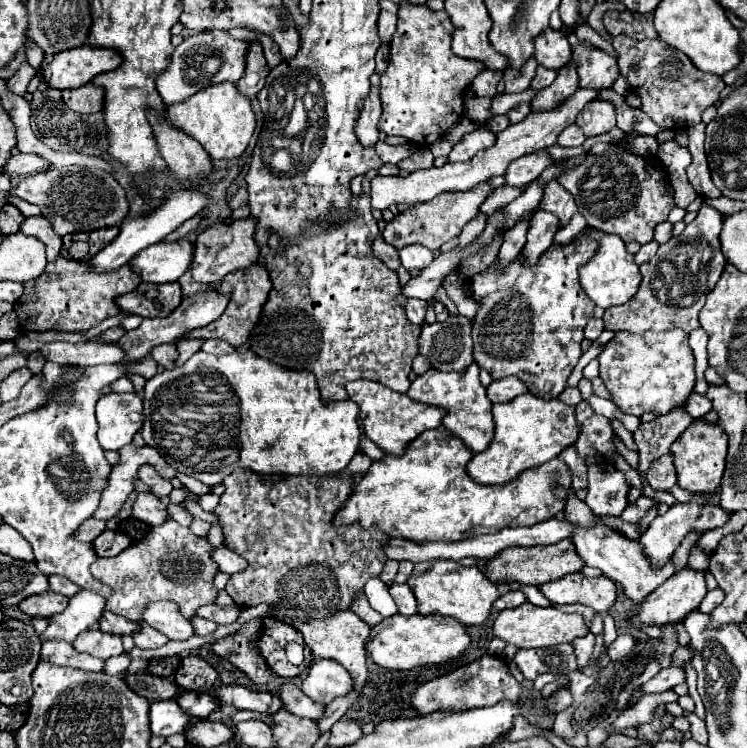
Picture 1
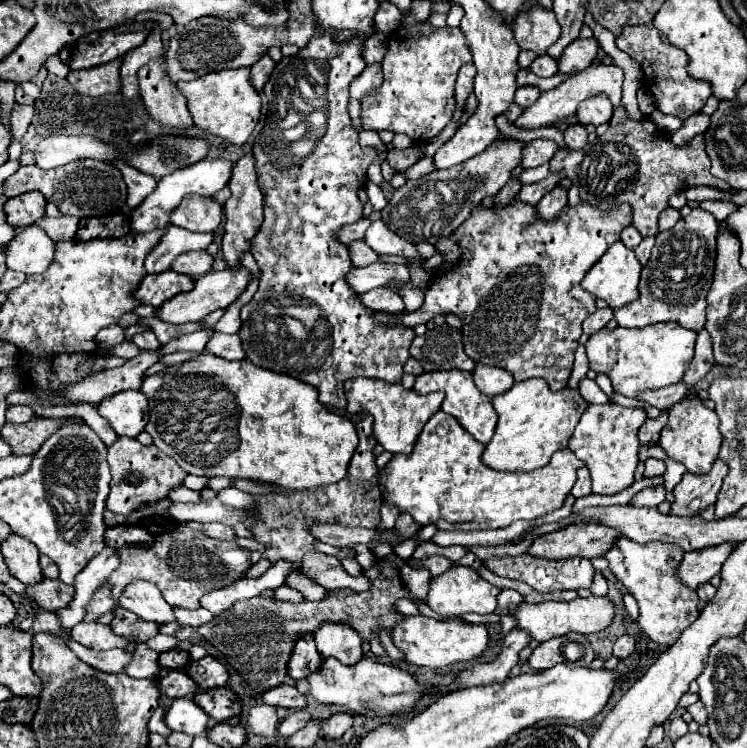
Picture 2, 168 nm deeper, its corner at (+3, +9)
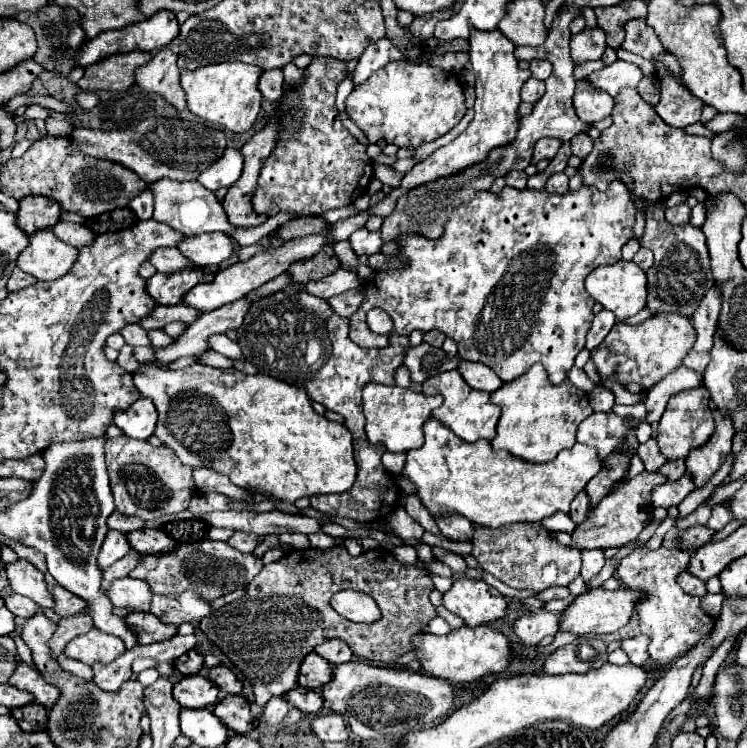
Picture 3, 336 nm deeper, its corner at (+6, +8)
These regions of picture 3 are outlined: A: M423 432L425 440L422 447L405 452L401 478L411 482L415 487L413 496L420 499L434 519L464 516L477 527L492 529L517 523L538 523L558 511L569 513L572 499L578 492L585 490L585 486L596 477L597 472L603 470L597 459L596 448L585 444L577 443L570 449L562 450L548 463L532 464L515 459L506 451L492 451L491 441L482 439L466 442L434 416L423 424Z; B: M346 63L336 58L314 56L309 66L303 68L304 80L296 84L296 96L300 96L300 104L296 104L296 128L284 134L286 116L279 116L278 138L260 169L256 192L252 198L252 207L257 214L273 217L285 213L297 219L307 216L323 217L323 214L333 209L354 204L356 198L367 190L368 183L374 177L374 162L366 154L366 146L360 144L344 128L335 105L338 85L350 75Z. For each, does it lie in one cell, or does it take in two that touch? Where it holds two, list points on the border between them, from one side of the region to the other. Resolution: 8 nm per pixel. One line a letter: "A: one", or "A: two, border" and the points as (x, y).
A: one
B: one

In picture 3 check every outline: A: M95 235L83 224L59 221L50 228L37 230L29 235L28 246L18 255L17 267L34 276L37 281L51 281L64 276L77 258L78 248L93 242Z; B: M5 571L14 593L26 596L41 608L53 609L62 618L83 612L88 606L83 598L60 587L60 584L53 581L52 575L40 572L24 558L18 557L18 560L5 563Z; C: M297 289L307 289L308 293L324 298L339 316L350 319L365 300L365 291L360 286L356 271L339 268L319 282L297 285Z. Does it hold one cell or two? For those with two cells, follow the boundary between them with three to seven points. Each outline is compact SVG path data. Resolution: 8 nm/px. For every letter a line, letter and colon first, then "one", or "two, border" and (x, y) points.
A: two, border (50, 228), (58, 238), (77, 248)
B: two, border (45, 575), (44, 580), (51, 595), (53, 608)
C: two, border (359, 286), (329, 297), (326, 300)

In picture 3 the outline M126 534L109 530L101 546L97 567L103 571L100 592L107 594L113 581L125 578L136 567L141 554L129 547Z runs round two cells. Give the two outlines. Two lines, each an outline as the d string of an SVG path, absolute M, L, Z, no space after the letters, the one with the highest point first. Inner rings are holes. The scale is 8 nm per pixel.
M117 530L107 532L97 559L97 567L100 571L105 571L129 554L131 547L125 537L126 534Z
M131 549L127 556L124 556L123 559L116 561L115 564L110 566L110 568L103 571L100 592L102 592L102 594L107 594L113 581L119 580L119 578L127 577L129 572L136 567L137 560L139 560L140 556L141 554L136 552L136 550Z

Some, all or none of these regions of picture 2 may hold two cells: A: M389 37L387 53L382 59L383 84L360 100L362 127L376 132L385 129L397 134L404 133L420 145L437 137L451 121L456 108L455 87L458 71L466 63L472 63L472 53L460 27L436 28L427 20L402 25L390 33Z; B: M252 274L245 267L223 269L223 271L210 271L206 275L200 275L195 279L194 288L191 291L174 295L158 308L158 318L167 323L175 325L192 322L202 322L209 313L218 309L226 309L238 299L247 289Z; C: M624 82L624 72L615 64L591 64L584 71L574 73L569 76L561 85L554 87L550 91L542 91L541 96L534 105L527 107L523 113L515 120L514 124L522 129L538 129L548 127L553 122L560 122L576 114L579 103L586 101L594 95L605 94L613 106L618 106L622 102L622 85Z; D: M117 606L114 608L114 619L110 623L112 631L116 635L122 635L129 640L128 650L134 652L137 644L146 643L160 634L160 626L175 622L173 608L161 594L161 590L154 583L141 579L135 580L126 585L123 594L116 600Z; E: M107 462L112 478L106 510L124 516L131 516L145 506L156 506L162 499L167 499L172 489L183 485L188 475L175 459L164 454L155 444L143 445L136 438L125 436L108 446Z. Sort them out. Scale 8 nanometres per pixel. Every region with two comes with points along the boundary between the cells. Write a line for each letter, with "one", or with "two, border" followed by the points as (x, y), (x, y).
A: one
B: one
C: one
D: two, border (117, 606), (126, 608), (139, 617), (157, 622), (160, 625)
E: one

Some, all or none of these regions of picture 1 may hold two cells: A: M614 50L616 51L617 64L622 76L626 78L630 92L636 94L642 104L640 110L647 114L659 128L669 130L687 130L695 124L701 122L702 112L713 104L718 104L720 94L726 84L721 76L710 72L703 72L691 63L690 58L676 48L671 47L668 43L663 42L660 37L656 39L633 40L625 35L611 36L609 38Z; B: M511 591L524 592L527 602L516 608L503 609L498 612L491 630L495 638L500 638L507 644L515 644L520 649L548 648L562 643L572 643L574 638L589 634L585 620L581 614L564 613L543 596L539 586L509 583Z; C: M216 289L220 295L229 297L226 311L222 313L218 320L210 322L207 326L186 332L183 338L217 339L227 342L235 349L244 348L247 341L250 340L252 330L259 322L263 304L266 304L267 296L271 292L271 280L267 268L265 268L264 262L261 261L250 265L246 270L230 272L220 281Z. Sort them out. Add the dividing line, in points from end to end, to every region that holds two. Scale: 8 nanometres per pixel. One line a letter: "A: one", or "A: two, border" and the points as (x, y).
A: one
B: two, border (527, 601), (529, 600), (540, 606), (553, 606)
C: one

